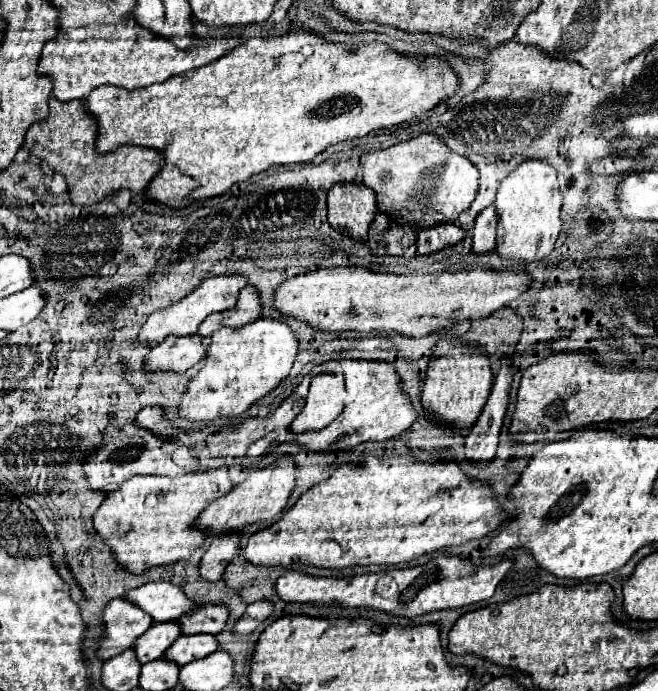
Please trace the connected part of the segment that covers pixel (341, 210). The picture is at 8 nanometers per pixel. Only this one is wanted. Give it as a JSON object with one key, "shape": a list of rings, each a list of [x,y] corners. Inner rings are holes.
{"shape":[[[344,183],[346,193],[328,193],[328,223],[344,229],[350,237],[366,241],[368,227],[376,215],[376,193],[364,185]]]}

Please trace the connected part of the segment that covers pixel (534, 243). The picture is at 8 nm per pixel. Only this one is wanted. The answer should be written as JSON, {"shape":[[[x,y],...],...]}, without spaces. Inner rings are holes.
{"shape":[[[542,159],[522,161],[508,177],[502,179],[494,205],[486,207],[474,221],[472,249],[476,253],[496,251],[504,259],[536,261],[546,257],[560,235],[562,193],[558,185],[558,171]],[[496,205],[496,209],[494,209]],[[496,211],[498,211],[498,239],[496,239]]]}

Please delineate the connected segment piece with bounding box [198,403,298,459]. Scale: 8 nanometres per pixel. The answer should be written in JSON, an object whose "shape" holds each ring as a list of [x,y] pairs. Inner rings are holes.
{"shape":[[[284,403],[284,405],[280,405],[280,409],[276,409],[276,413],[268,415],[268,417],[248,417],[242,425],[224,427],[220,431],[228,431],[228,433],[226,435],[224,433],[208,435],[198,455],[202,459],[244,455],[248,445],[254,443],[256,439],[260,439],[262,435],[266,435],[270,431],[290,431],[290,421],[296,415],[296,411],[298,411],[298,407]]]}

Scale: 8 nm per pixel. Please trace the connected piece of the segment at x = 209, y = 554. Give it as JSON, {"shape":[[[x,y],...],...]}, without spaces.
{"shape":[[[220,535],[220,539],[212,539],[208,551],[200,559],[200,575],[208,581],[218,581],[230,559],[238,553],[238,545],[244,535]]]}

